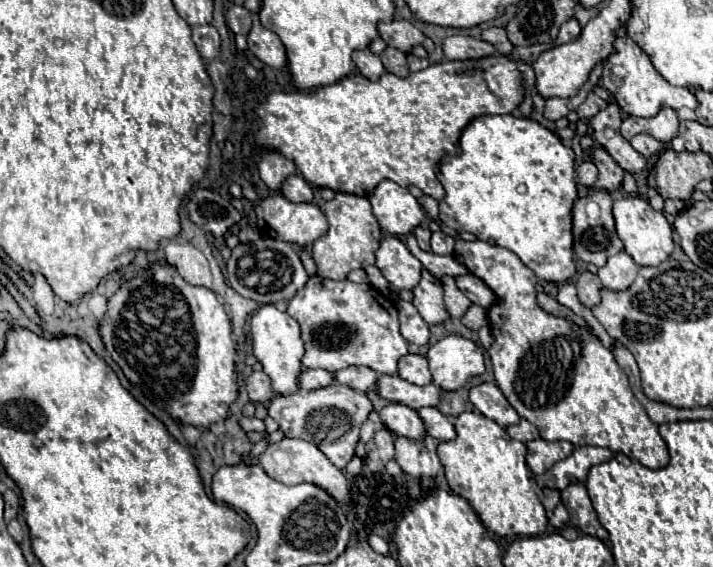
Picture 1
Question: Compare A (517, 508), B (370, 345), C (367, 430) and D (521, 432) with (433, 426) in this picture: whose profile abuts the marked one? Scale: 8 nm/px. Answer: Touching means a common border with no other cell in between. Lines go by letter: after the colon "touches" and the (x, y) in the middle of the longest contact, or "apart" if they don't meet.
A: touches (454, 431)
B: apart
C: apart
D: apart

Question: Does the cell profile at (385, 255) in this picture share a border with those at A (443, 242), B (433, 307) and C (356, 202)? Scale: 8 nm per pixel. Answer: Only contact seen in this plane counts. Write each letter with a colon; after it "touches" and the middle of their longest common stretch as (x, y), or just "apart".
A: apart
B: touches (419, 281)
C: touches (378, 249)

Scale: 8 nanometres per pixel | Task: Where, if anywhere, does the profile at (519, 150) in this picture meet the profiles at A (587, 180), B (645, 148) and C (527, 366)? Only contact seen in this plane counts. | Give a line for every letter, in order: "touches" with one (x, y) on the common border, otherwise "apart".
A: touches (575, 175)
B: apart
C: touches (514, 253)

